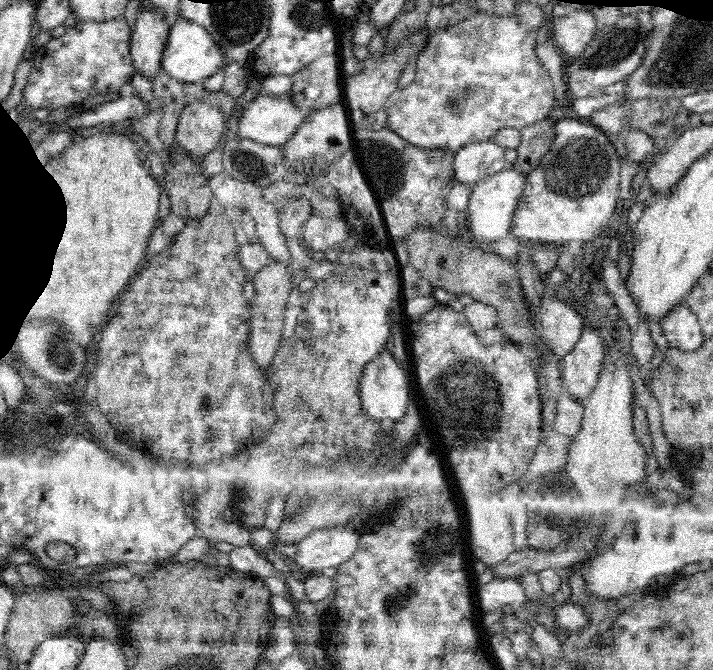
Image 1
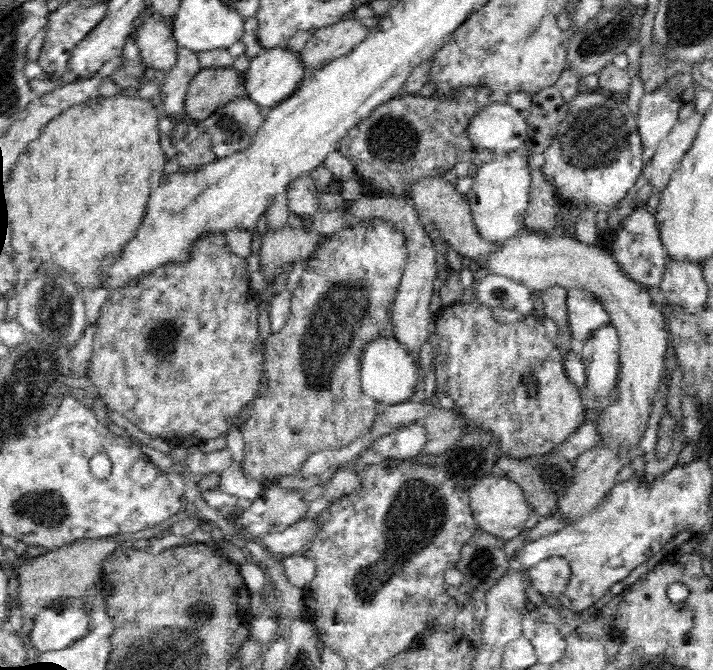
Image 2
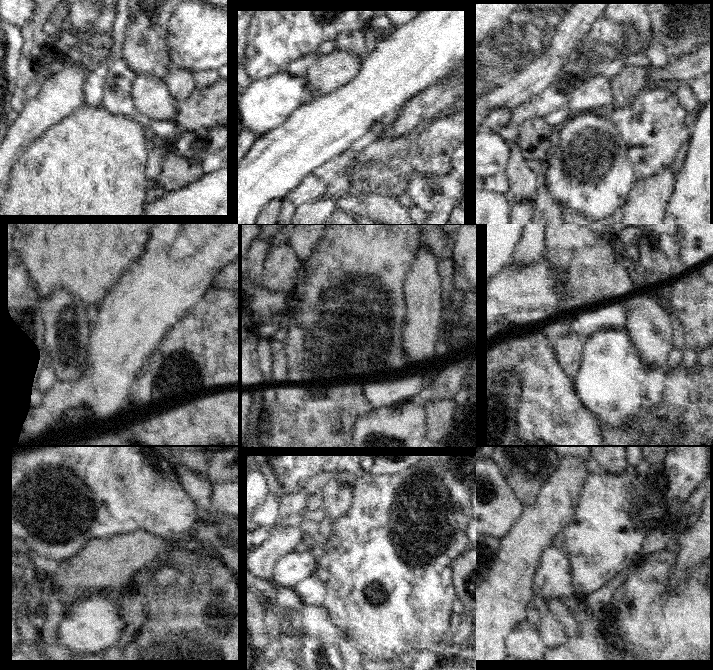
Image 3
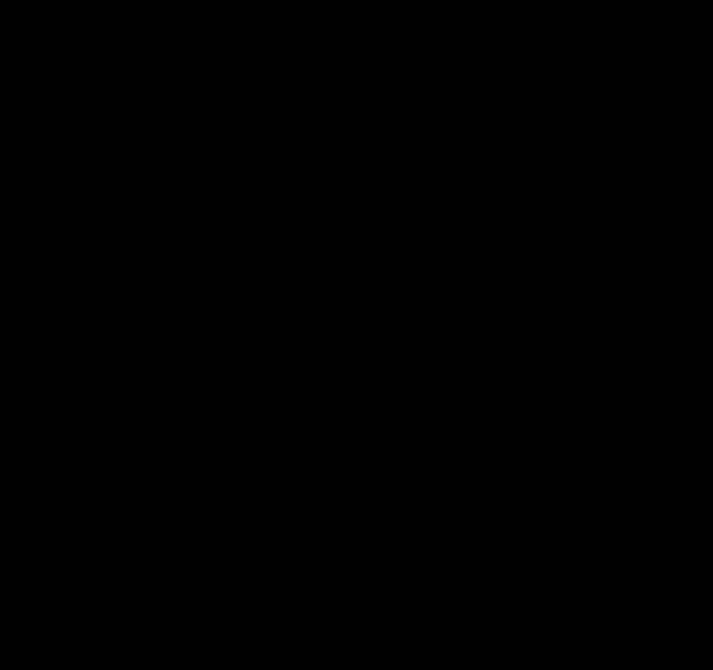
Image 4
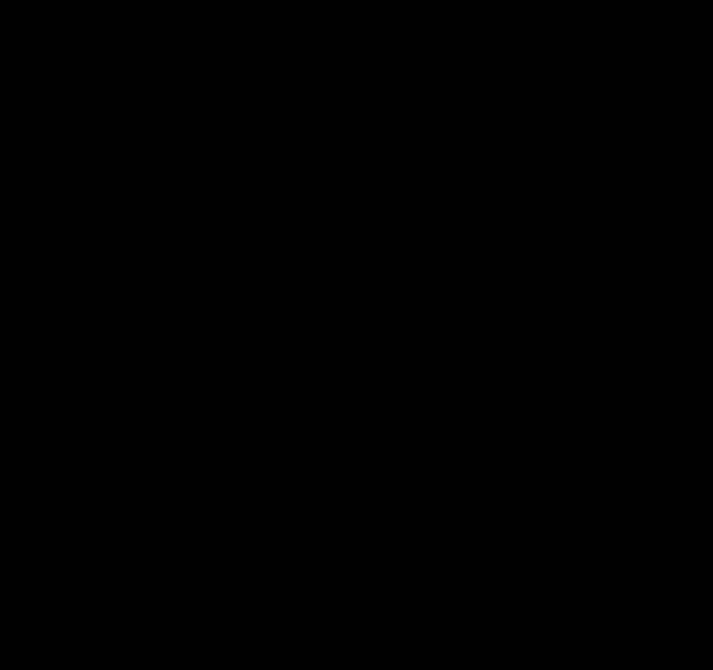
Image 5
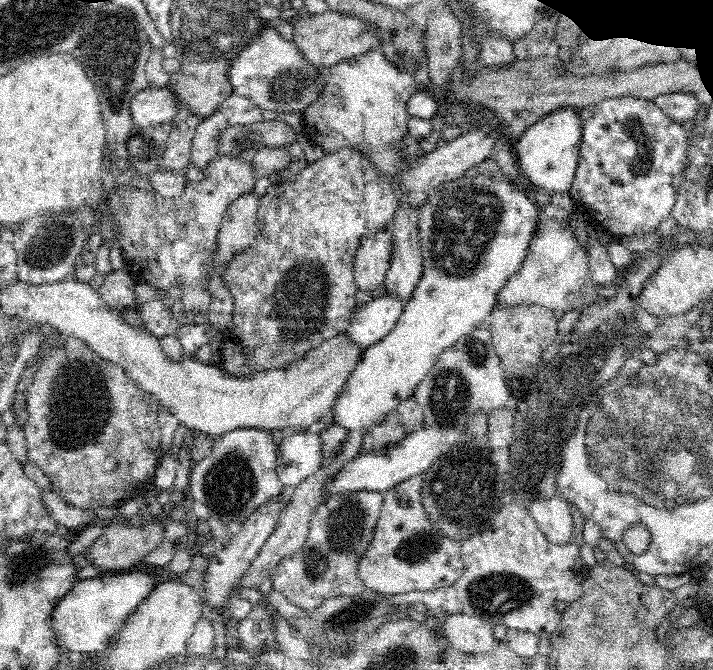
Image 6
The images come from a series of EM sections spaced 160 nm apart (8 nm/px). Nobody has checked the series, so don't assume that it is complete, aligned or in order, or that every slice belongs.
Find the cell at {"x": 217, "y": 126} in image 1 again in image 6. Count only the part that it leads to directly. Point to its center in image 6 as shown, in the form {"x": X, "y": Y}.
{"x": 202, "y": 86}

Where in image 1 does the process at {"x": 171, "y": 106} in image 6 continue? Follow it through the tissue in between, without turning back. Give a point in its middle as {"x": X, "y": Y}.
{"x": 152, "y": 31}

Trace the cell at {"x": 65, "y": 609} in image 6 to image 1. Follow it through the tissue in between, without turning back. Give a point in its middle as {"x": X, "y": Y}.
{"x": 57, "y": 657}

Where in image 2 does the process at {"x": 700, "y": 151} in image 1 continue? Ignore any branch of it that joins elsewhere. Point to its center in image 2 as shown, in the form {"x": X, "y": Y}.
{"x": 667, "y": 159}

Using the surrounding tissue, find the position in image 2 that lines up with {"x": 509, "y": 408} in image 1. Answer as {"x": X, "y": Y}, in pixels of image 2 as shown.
{"x": 533, "y": 374}

